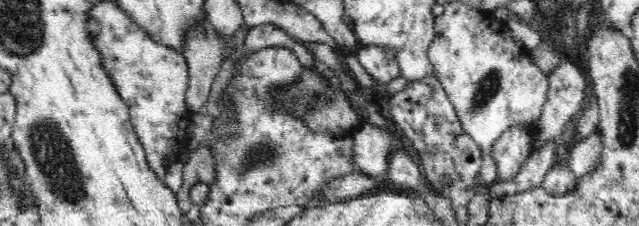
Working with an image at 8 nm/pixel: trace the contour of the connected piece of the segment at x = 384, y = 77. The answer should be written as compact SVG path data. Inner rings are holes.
M377 45L364 46L359 48L357 57L363 68L381 86L386 86L391 80L401 76L394 49L386 49Z

